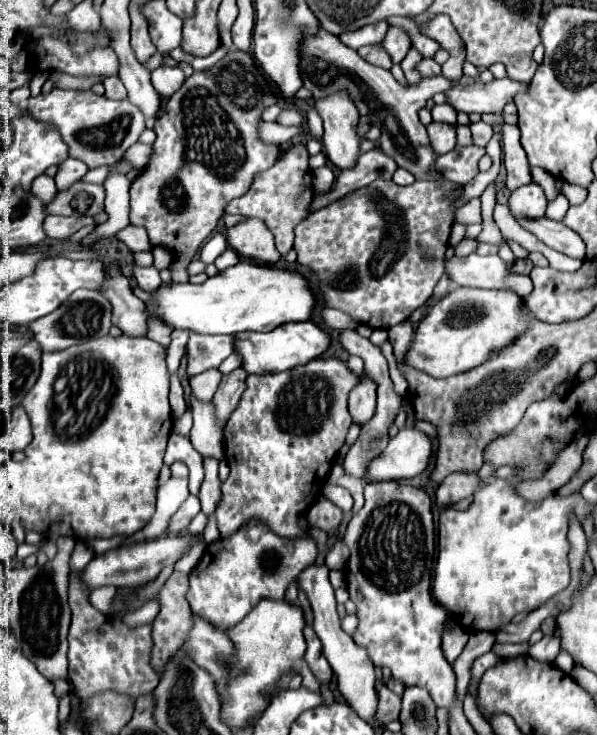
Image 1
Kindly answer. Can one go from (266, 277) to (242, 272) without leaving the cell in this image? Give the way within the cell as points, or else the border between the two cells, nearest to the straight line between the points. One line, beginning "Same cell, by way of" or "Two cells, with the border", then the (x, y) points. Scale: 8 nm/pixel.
Same cell, by way of (254, 271)

